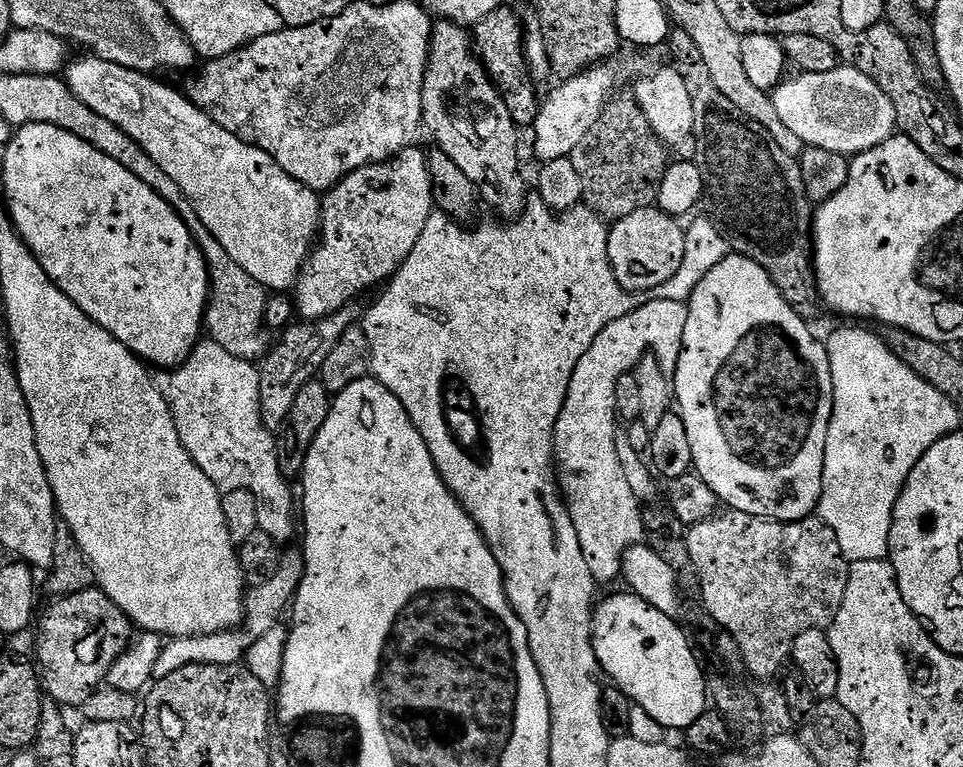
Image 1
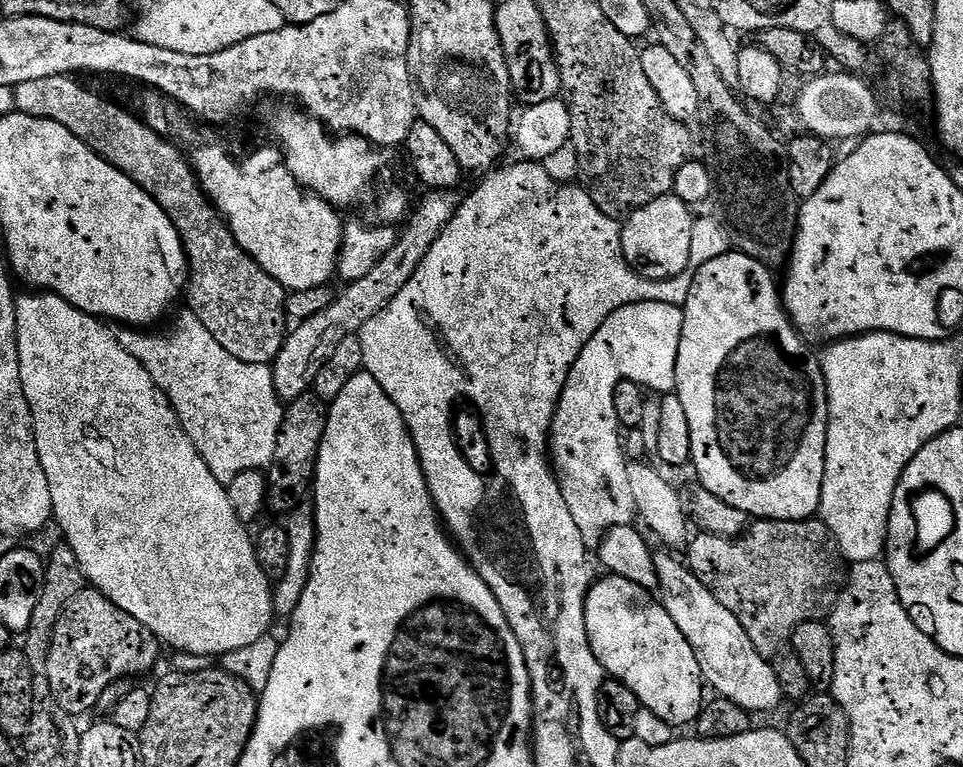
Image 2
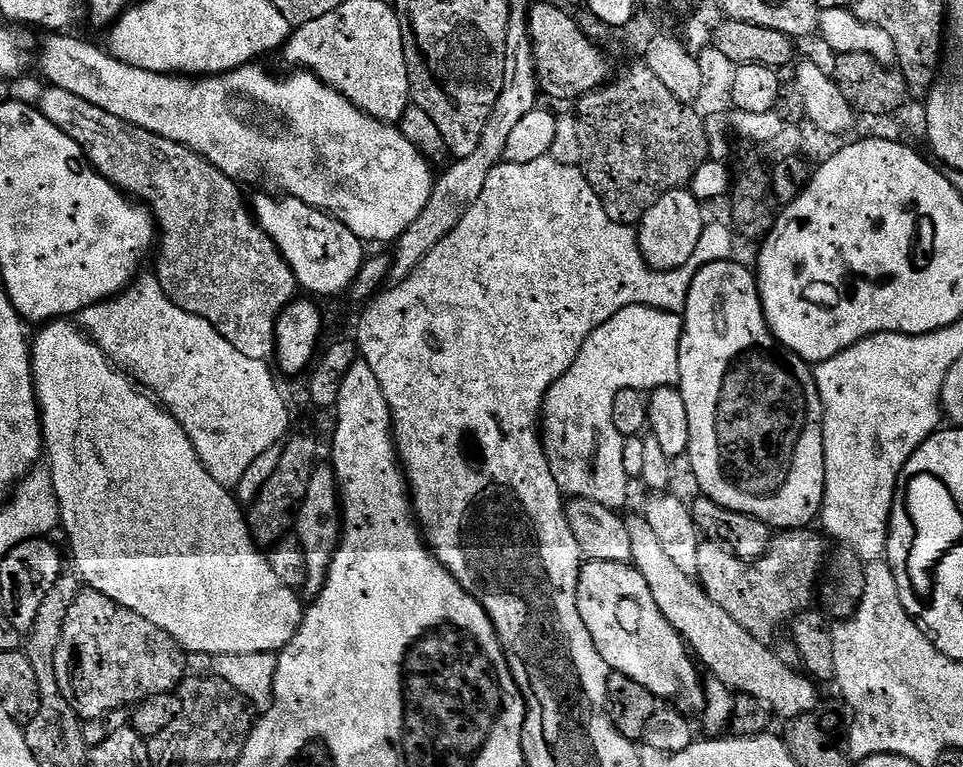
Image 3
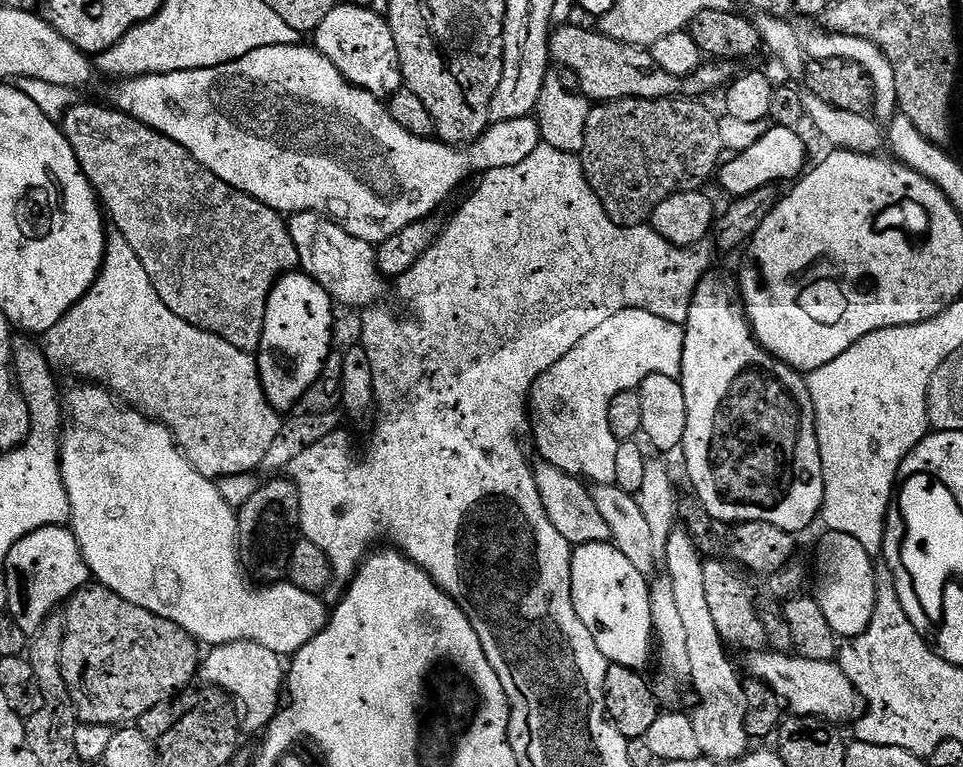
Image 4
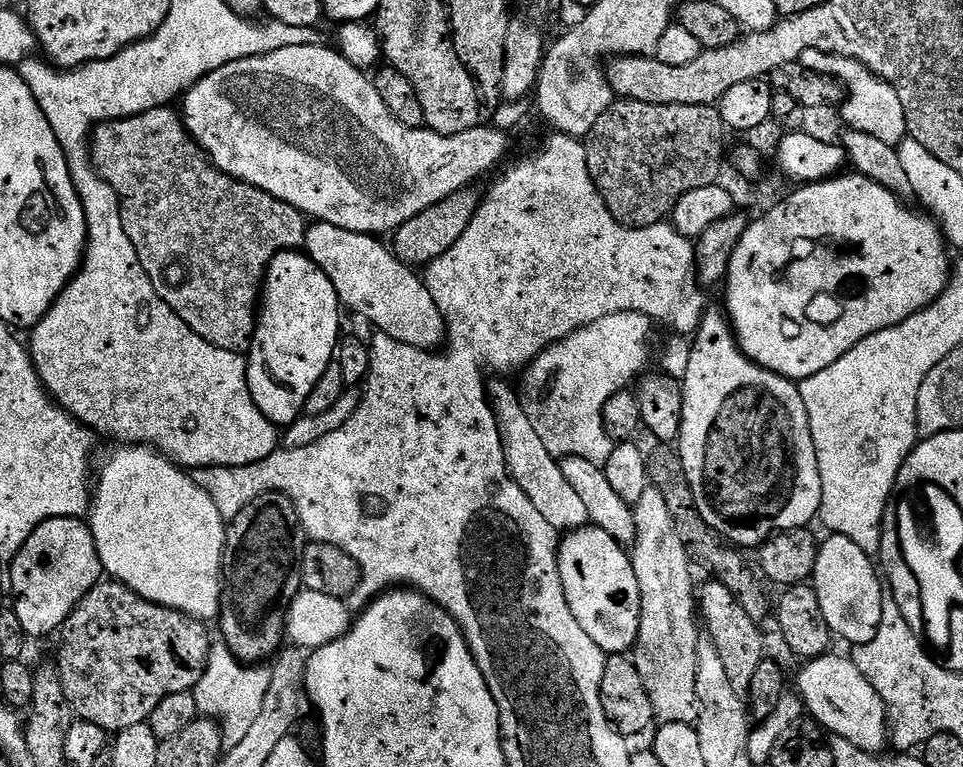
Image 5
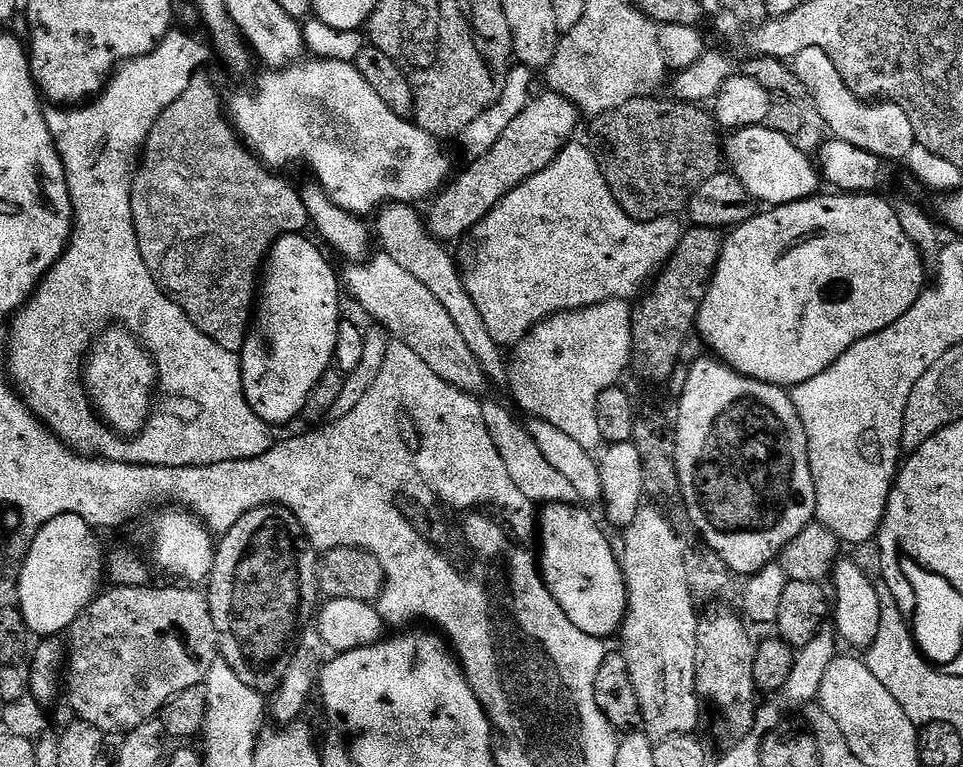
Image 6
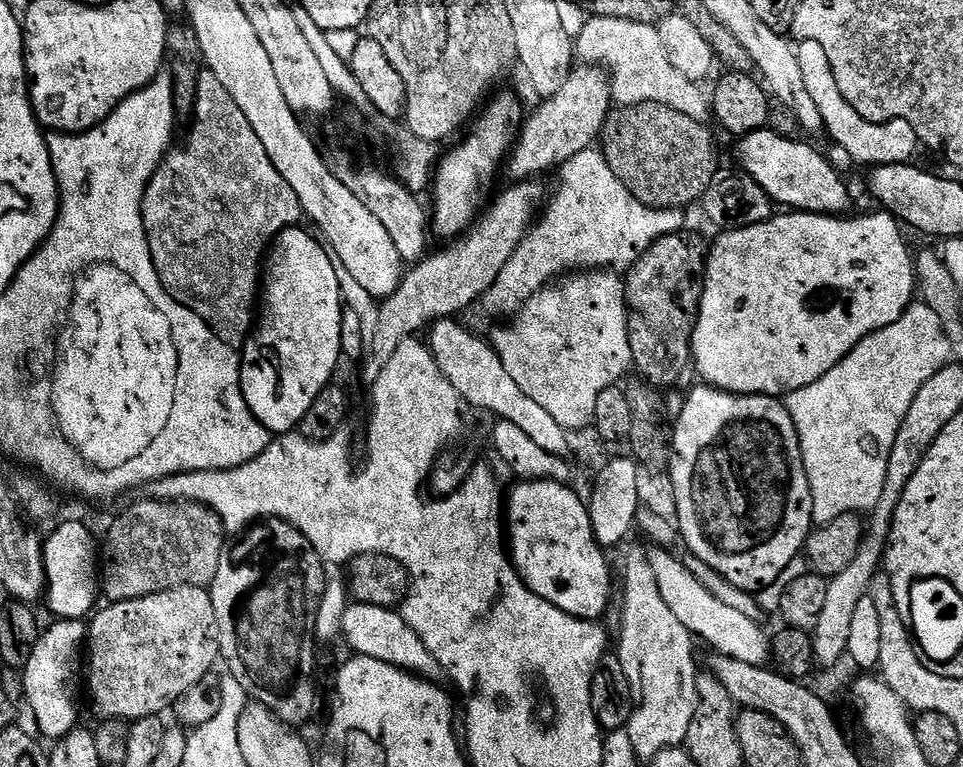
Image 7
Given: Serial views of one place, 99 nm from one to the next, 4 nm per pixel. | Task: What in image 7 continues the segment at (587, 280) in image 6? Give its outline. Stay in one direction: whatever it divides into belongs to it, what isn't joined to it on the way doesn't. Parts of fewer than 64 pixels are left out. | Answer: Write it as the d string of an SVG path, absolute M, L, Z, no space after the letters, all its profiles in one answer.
M595 147L574 154L574 158L562 165L558 175L556 197L543 205L524 241L482 299L482 306L492 316L515 316L530 297L565 274L581 270L627 270L658 238L685 227L685 213L681 209L651 208L638 202L618 182L618 174L610 170L603 151Z

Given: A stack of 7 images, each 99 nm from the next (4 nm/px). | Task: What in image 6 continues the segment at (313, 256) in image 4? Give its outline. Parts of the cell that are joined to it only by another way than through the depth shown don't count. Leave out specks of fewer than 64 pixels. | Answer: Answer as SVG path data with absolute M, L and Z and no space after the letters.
M383 254L373 255L371 260L363 264L352 262L347 265L348 269L342 272L342 280L346 290L353 298L373 316L375 323L385 328L388 335L395 338L399 343L410 346L442 382L454 386L463 392L480 394L484 388L486 373L478 362L478 358L470 352L470 346L466 338L462 338L462 330L454 326L450 314L442 307L442 302L394 262L394 258Z

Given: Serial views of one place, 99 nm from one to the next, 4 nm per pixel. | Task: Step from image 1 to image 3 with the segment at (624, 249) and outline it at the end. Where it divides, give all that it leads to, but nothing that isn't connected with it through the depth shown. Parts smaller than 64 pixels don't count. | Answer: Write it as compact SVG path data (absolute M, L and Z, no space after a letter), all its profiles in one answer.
M687 187L676 188L667 192L640 220L638 239L642 258L656 272L678 270L694 258L694 250L702 239L702 230L706 223L705 205Z

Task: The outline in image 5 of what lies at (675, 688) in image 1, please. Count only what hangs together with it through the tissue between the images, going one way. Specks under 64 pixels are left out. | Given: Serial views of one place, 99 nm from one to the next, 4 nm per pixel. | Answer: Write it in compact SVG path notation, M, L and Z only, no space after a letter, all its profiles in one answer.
M589 526L587 528L576 528L572 532L567 533L561 539L560 549L556 553L558 554L558 574L562 578L562 590L566 594L566 602L570 602L570 614L574 614L574 618L578 618L578 626L582 626L582 630L586 630L588 637L594 641L594 646L598 646L606 654L631 653L636 647L638 626L640 625L640 587L638 586L638 578L634 578L632 558L626 551L625 545L620 544L614 538L610 538L610 534L606 534L606 530Z

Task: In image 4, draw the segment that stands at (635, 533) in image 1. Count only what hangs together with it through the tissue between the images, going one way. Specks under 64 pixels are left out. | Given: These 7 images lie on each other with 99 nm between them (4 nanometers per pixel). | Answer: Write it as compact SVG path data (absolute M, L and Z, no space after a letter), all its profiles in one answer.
M627 308L622 314L602 322L602 326L590 330L566 358L558 358L550 370L543 372L534 382L532 392L528 395L530 432L536 439L536 448L540 451L539 459L545 464L554 466L566 474L575 476L589 485L615 484L617 453L621 441L610 434L608 411L610 402L618 394L639 389L641 382L648 375L664 374L679 380L682 370L682 350L684 349L684 330L681 325L666 322L658 314L646 310Z

